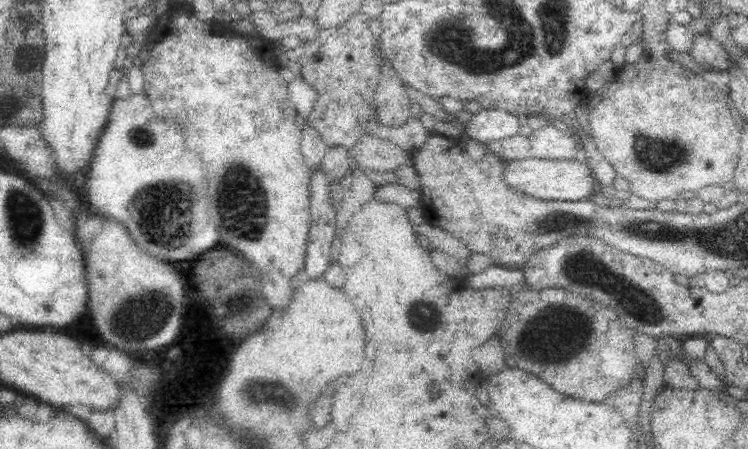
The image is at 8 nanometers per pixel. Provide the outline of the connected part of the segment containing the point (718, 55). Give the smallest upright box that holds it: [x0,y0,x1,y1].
[689,32,732,72]

